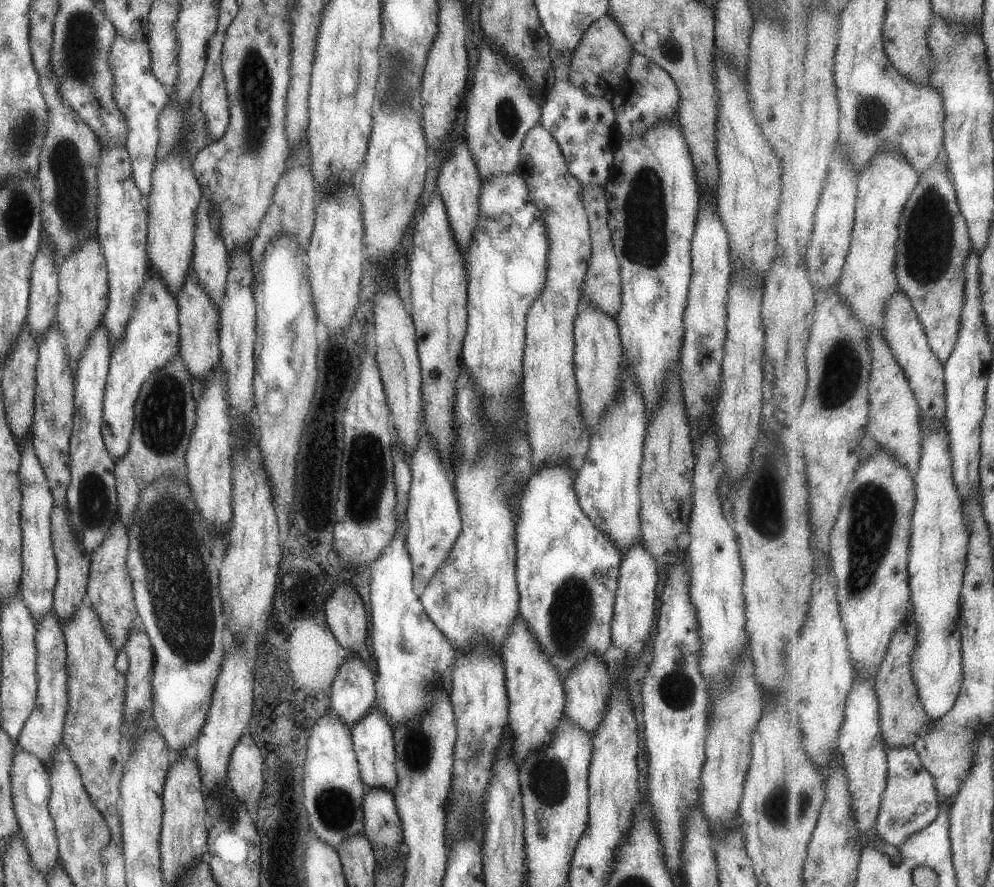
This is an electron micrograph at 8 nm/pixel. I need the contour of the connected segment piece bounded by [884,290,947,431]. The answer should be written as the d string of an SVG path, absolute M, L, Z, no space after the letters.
M901 290L894 295L888 305L884 335L896 359L906 372L910 387L918 400L921 428L927 431L940 429L946 424L947 414L945 364L933 352L927 333L915 312L914 304Z

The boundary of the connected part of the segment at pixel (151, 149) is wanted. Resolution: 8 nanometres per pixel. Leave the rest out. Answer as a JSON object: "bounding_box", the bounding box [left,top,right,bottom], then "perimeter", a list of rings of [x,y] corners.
{"bounding_box":[107,32,168,198],"perimeter":[[[116,32],[107,55],[107,62],[112,72],[112,97],[127,123],[124,147],[130,158],[131,174],[135,186],[145,198],[150,189],[151,171],[156,160],[158,141],[156,120],[168,102],[168,94],[152,75],[150,52],[145,38],[132,41],[124,39]]]}

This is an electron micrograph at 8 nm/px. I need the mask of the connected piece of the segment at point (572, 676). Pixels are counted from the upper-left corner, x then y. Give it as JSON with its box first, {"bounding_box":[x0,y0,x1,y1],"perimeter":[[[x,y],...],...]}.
{"bounding_box":[562,655,612,734],"perimeter":[[[588,655],[580,660],[562,682],[564,690],[564,707],[562,714],[577,728],[590,734],[598,727],[604,715],[607,700],[612,692],[612,682],[607,675],[606,666],[598,655]]]}

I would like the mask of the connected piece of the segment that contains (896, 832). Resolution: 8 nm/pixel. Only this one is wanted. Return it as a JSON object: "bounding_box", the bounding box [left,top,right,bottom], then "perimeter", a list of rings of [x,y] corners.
{"bounding_box":[879,747,940,846],"perimeter":[[[914,747],[888,750],[889,770],[886,795],[879,813],[879,834],[885,843],[896,846],[905,844],[913,834],[921,832],[938,819],[940,808],[938,792],[932,774],[922,765]]]}

